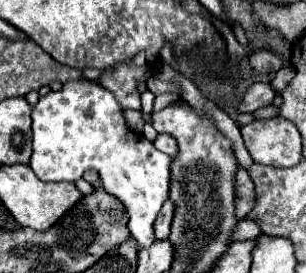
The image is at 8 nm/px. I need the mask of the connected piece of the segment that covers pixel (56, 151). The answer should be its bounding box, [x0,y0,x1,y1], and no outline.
[29,79,171,247]

